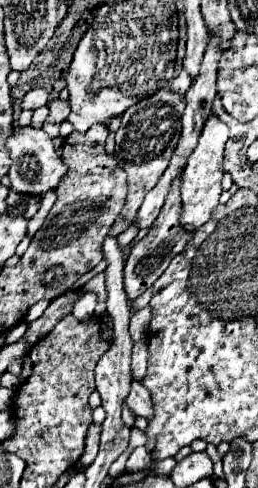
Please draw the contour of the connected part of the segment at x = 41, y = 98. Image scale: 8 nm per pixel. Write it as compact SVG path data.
M33 88L33 90L29 90L25 94L21 106L29 108L29 110L37 110L41 106L47 106L47 102L49 102L49 94L43 88Z

